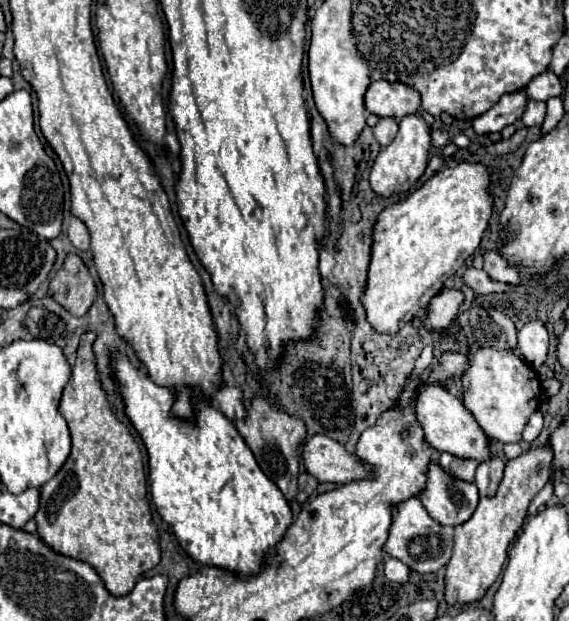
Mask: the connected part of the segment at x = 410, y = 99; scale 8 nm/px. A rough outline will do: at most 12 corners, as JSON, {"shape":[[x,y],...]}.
{"shape":[[373,81],[365,107],[377,117],[417,113],[419,93],[403,83]]}

